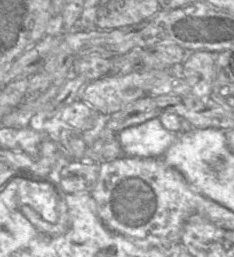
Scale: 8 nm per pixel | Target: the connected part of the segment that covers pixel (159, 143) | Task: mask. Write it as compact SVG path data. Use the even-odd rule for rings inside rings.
M158 118L150 119L142 124L123 129L117 135L119 144L126 156L140 158L161 158L172 145L176 134L166 130Z

